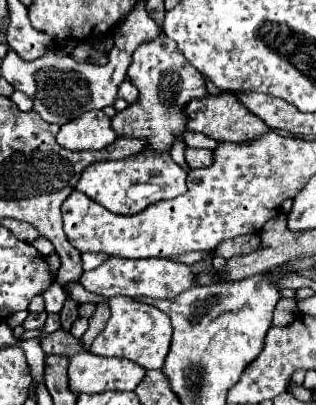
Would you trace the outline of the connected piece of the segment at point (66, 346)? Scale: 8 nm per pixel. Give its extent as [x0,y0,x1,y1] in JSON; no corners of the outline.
[41,330,81,358]

